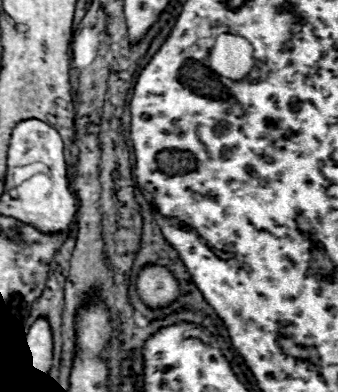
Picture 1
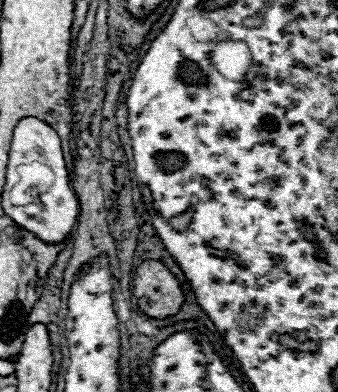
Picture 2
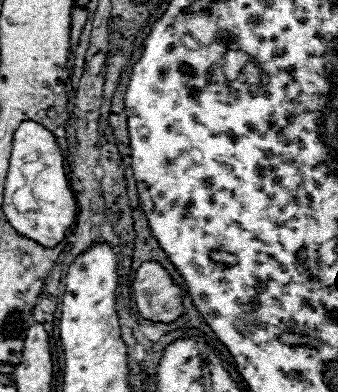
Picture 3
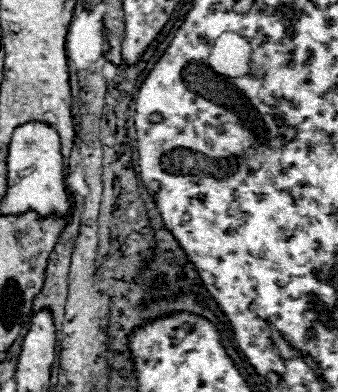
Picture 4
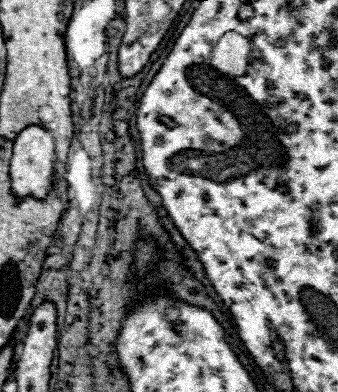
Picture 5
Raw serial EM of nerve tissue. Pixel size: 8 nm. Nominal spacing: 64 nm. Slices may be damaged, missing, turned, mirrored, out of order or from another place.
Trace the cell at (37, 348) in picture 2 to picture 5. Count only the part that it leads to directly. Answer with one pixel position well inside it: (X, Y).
(36, 354)

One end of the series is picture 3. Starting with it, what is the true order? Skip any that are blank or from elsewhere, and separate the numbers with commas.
3, 2, 1, 4, 5

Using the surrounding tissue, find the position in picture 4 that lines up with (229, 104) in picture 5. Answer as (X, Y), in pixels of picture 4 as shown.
(229, 104)

